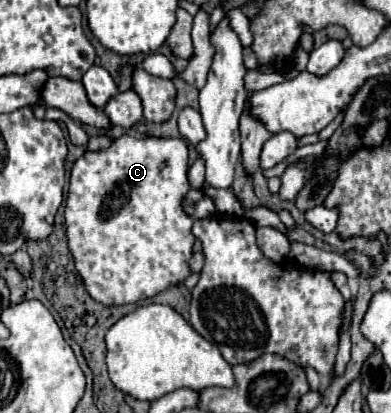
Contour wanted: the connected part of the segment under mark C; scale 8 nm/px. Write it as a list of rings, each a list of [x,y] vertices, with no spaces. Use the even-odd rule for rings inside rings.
[[[122,135],[120,139],[116,139],[108,149],[102,151],[86,151],[72,167],[72,177],[70,177],[70,189],[68,189],[68,199],[66,199],[66,235],[68,235],[68,247],[72,251],[74,257],[74,267],[76,273],[80,275],[84,289],[88,291],[88,295],[102,303],[102,305],[124,305],[124,303],[136,303],[142,299],[150,299],[156,293],[174,287],[174,285],[182,285],[188,277],[190,277],[190,259],[194,253],[194,233],[192,233],[192,225],[194,219],[184,211],[182,203],[186,199],[190,191],[190,183],[188,183],[188,145],[184,139],[162,139],[162,137],[130,137],[130,135]]]

